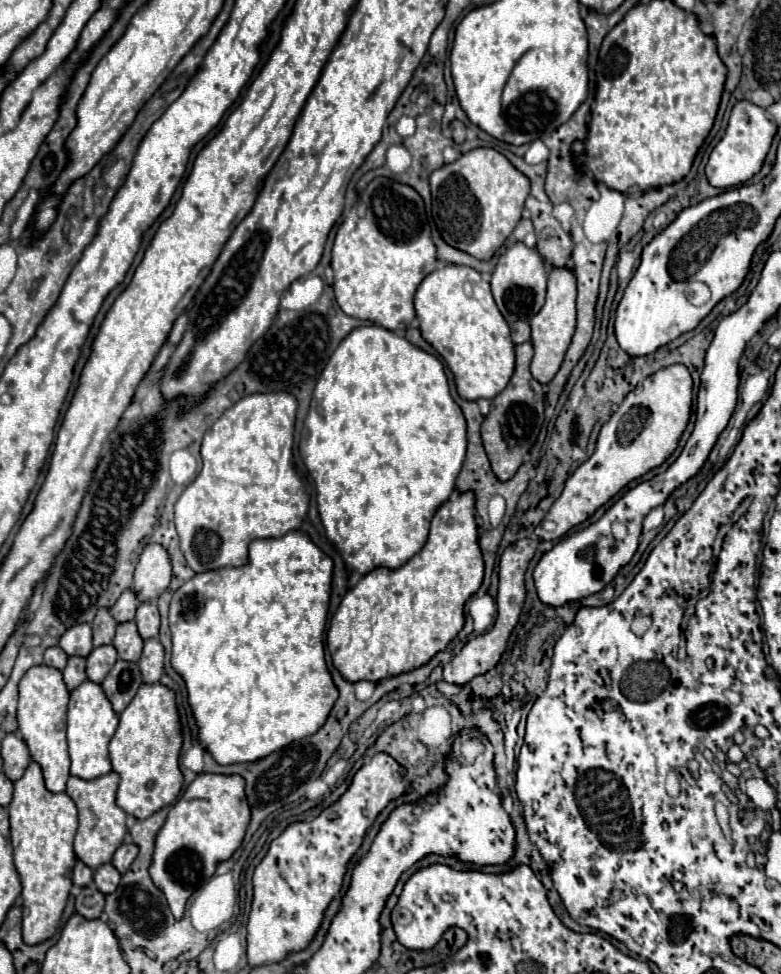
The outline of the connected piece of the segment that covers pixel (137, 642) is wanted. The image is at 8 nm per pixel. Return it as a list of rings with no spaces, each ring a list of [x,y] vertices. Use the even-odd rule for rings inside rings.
[[[122,622],[118,624],[116,628],[116,636],[114,636],[114,648],[118,650],[118,656],[122,660],[128,660],[128,662],[138,662],[140,654],[142,654],[142,636],[138,634],[138,626],[136,622]]]

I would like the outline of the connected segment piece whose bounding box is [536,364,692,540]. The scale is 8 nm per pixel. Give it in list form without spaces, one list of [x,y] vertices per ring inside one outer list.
[[[672,364],[668,368],[658,370],[650,378],[646,378],[642,384],[638,384],[624,398],[624,402],[610,416],[610,420],[602,426],[602,430],[598,434],[594,454],[574,470],[574,474],[566,480],[566,486],[562,490],[560,498],[554,502],[554,506],[546,514],[544,520],[554,522],[554,530],[552,532],[536,530],[536,534],[542,540],[556,540],[556,538],[564,536],[570,528],[586,522],[600,506],[604,506],[612,496],[616,496],[628,482],[644,476],[652,468],[658,468],[676,450],[678,438],[682,436],[682,432],[684,432],[684,428],[686,428],[688,420],[690,420],[690,412],[692,412],[692,378],[690,378],[690,372],[688,372],[686,366]]]

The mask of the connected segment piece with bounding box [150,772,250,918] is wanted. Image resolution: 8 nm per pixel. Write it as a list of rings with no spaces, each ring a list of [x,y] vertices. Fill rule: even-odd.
[[[198,774],[182,798],[170,808],[164,826],[156,836],[150,876],[162,888],[176,918],[182,918],[190,894],[206,882],[222,860],[228,860],[242,844],[250,822],[250,806],[244,794],[244,778],[238,774]]]

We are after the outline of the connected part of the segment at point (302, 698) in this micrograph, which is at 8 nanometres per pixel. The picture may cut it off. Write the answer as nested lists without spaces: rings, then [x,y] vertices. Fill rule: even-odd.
[[[292,530],[282,538],[252,540],[248,546],[248,562],[244,566],[238,566],[238,568],[228,566],[228,568],[218,568],[218,570],[196,574],[174,592],[172,602],[170,602],[172,666],[186,682],[188,702],[194,710],[194,718],[200,728],[200,734],[198,734],[200,742],[204,742],[206,750],[214,756],[218,764],[260,760],[268,756],[270,752],[288,746],[294,740],[302,740],[302,738],[308,738],[310,734],[316,734],[324,726],[334,702],[338,700],[338,688],[334,686],[330,678],[330,672],[326,668],[326,658],[324,658],[324,628],[326,628],[326,616],[328,616],[328,604],[330,604],[330,592],[332,592],[332,570],[334,570],[332,558],[326,556],[310,540],[308,534],[300,530]]]

